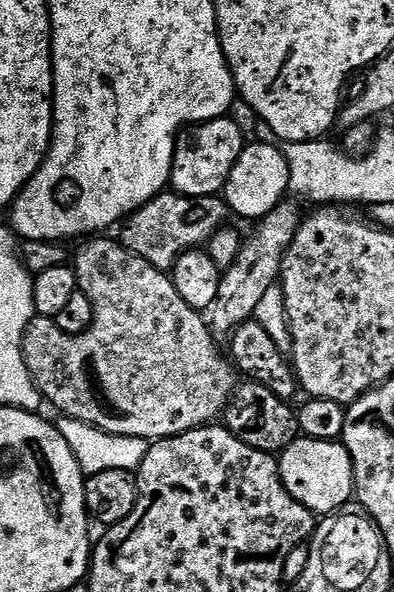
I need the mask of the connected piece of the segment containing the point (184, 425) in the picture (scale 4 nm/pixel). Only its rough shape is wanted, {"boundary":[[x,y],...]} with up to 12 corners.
{"boundary":[[118,238],[73,255],[87,332],[27,326],[48,404],[158,441],[224,414],[236,368]]}

